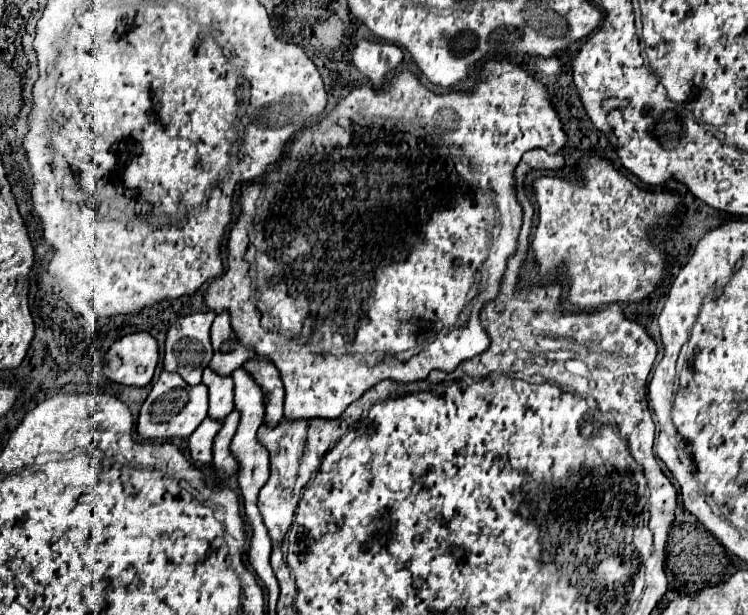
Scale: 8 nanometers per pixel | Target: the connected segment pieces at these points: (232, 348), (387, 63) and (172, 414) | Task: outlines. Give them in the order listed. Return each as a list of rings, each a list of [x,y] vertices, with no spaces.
[[[228,312],[216,316],[212,330],[210,330],[210,340],[212,340],[212,348],[214,348],[214,358],[210,362],[210,370],[214,370],[220,376],[230,376],[232,370],[240,368],[244,362],[248,362],[248,358],[254,358],[254,352],[244,348],[236,340],[236,334],[230,326]]]
[[[360,40],[352,52],[352,62],[374,88],[380,88],[402,62],[402,50],[388,42]]]
[[[162,372],[140,408],[138,422],[136,422],[136,434],[140,440],[148,440],[148,442],[188,438],[200,426],[206,414],[208,414],[208,390],[204,384],[188,386],[178,374]]]

